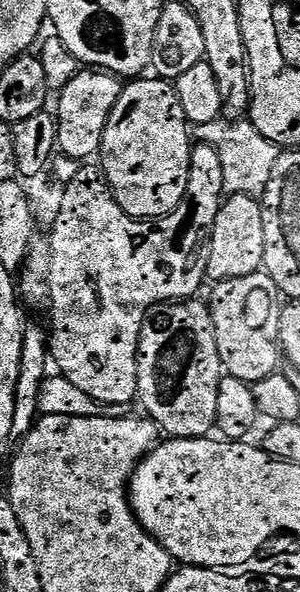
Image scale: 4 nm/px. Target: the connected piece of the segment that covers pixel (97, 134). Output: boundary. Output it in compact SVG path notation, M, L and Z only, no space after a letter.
M81 68L81 71L70 80L65 86L65 92L61 96L61 108L56 111L57 119L57 145L60 153L66 154L69 158L89 158L98 153L101 148L101 141L107 128L107 120L115 108L115 104L121 101L123 89L122 79L116 74L108 73L98 68Z

